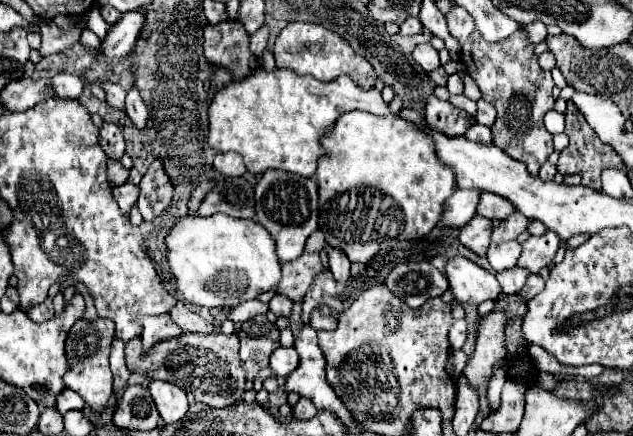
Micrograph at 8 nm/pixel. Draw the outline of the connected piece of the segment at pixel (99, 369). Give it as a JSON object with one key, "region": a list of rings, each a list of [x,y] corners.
{"region":[[[103,318],[95,322],[77,320],[65,340],[65,354],[69,362],[69,370],[63,376],[65,388],[75,390],[85,400],[85,404],[99,414],[105,410],[107,400],[113,394],[113,374],[109,370],[109,350],[113,342],[113,332],[115,332],[115,324],[111,324],[111,320],[103,320]]]}

